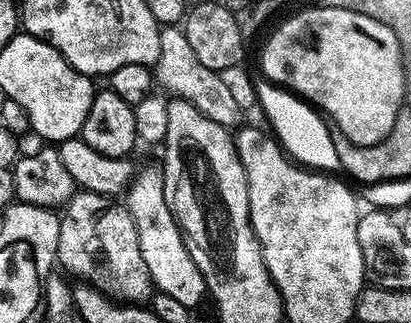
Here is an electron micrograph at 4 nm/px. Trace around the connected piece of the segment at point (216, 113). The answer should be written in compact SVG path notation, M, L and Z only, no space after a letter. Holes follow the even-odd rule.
M166 25L161 31L161 52L158 53L158 60L153 67L153 76L162 91L179 99L182 102L193 104L202 115L208 116L222 126L232 127L239 108L235 103L228 87L223 83L221 74L213 69L205 67L194 55L180 27ZM171 93L171 94L170 94Z

